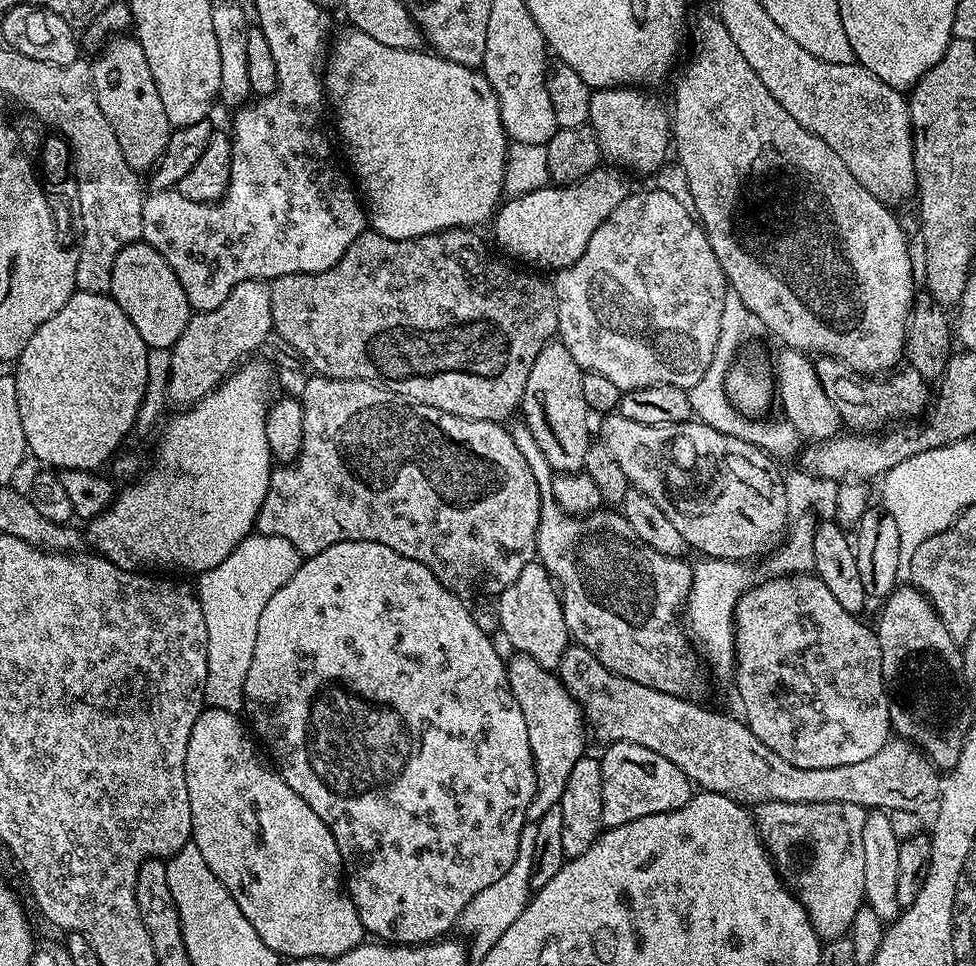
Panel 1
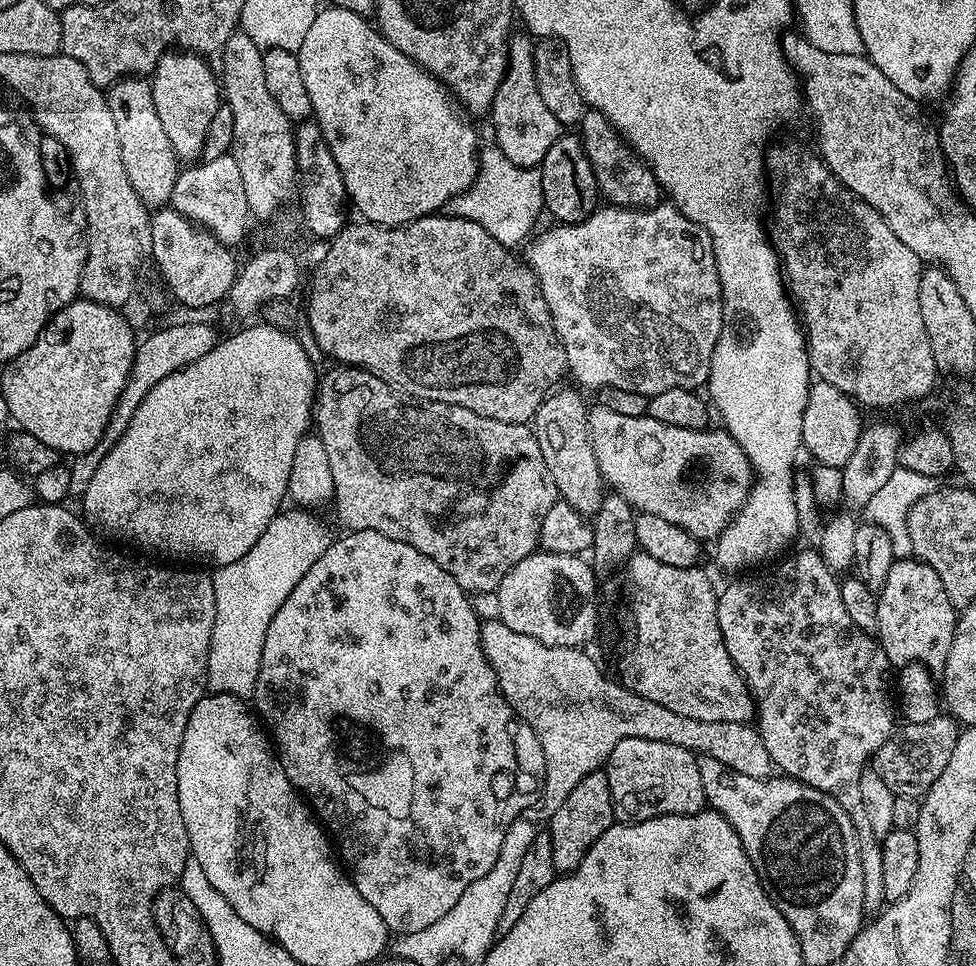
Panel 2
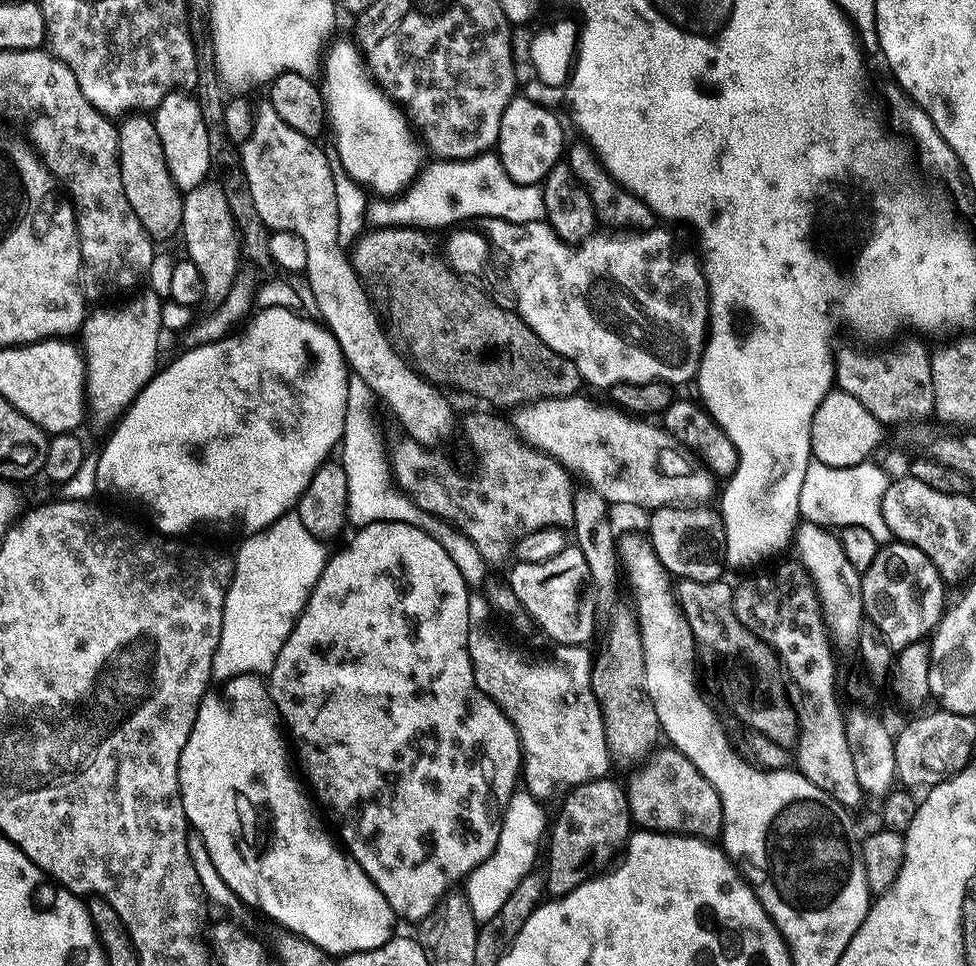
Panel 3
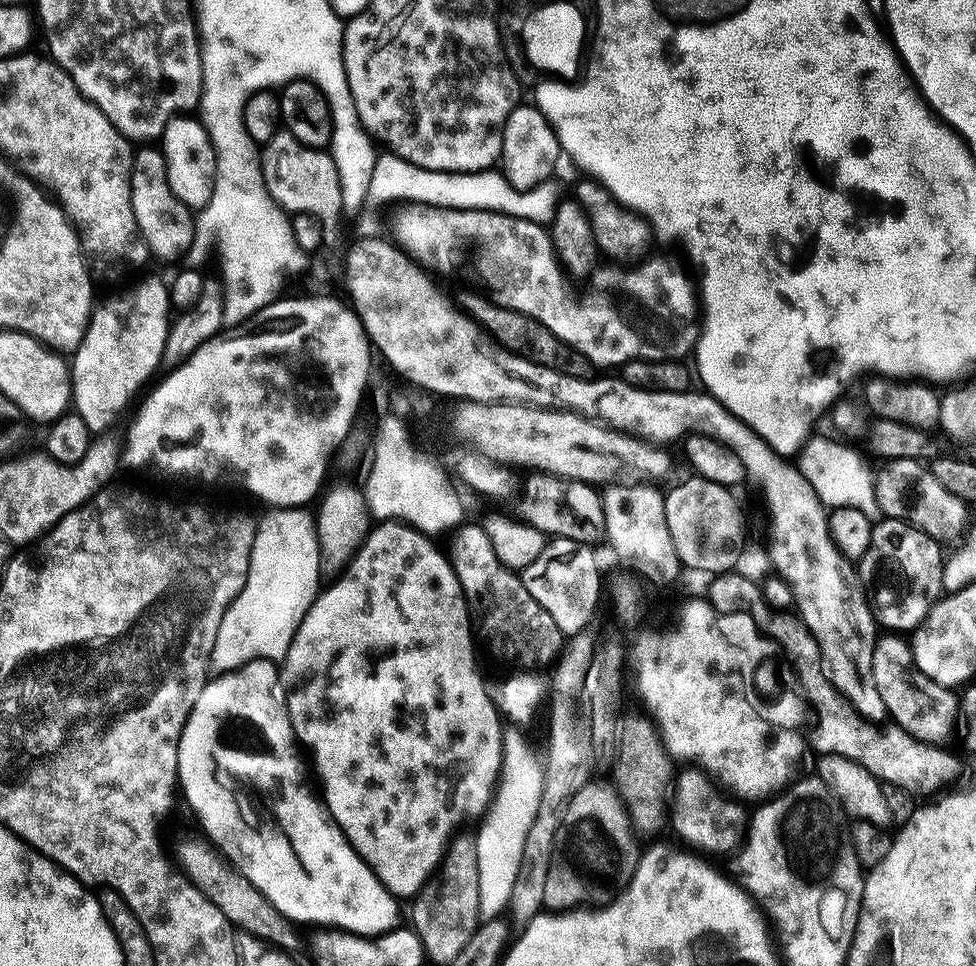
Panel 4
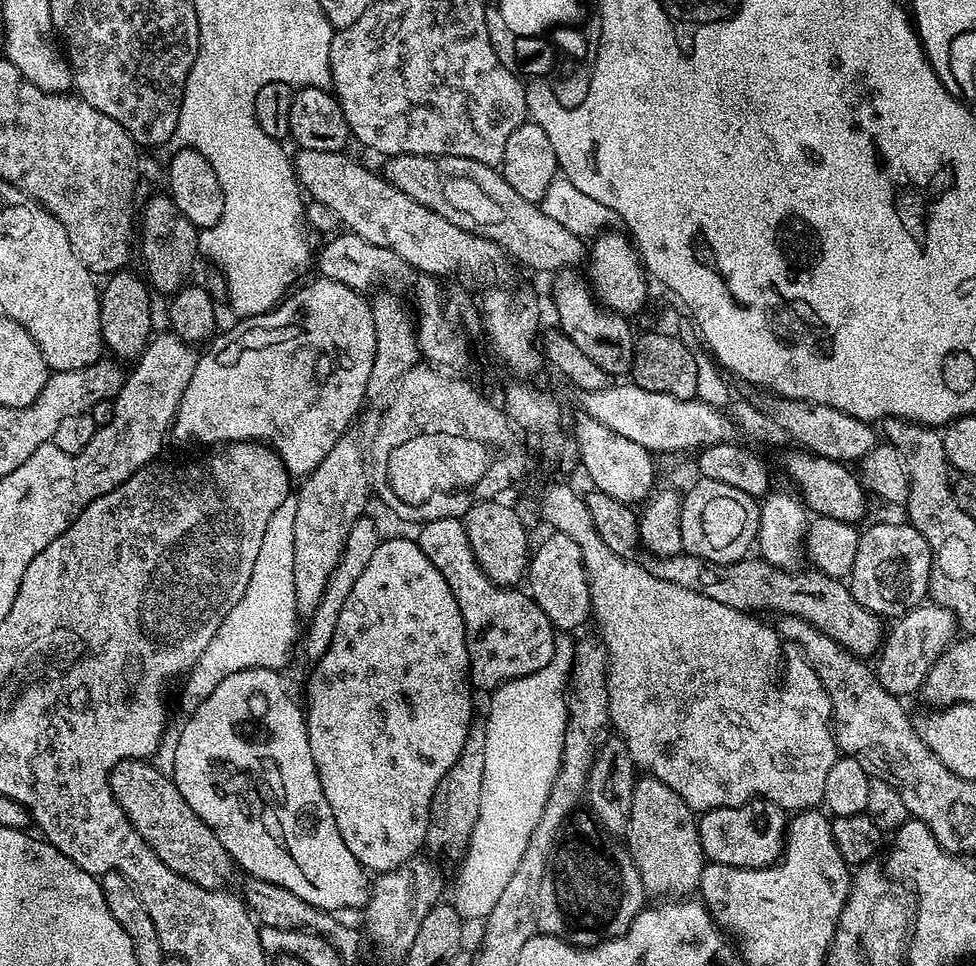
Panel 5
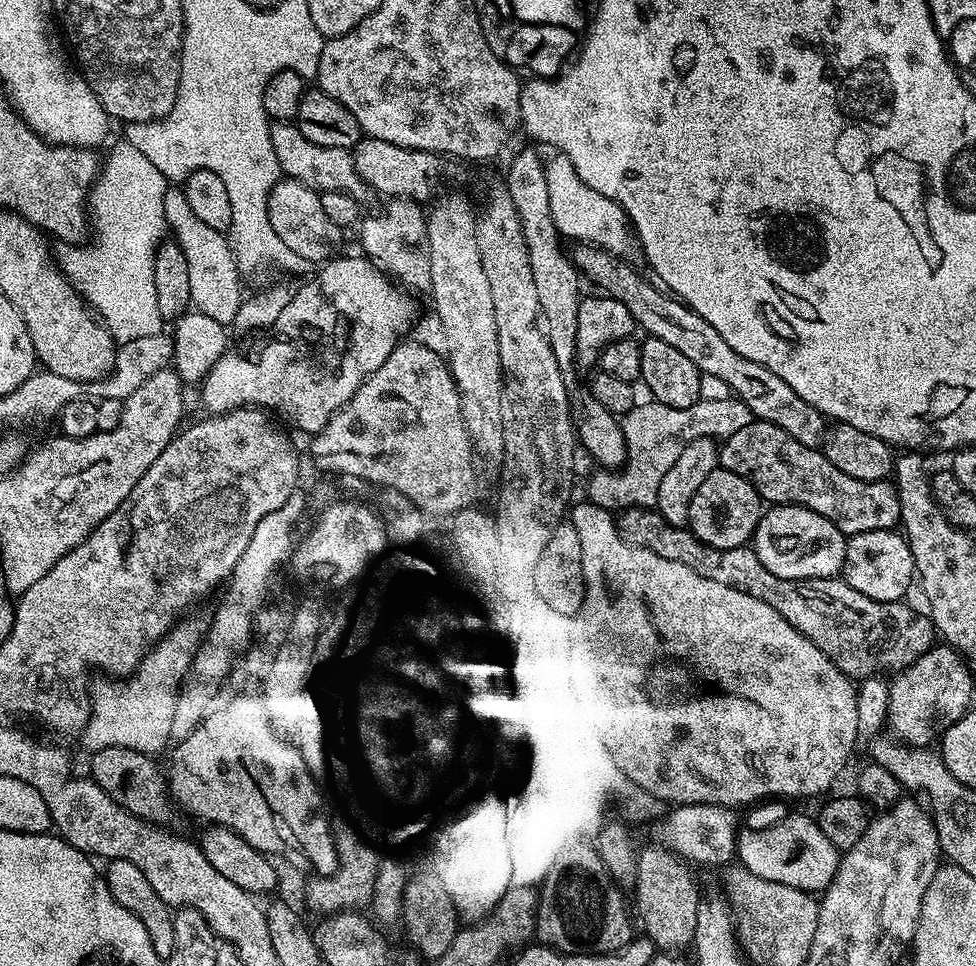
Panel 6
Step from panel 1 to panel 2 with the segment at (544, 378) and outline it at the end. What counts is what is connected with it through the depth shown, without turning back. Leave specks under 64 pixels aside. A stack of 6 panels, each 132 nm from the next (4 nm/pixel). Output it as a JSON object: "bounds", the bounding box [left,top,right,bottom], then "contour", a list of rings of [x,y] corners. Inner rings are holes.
{"bounds":[534,387,606,518],"contour":[[[561,387],[544,397],[540,408],[537,409],[534,417],[534,431],[536,441],[542,450],[542,462],[546,462],[546,470],[550,470],[550,478],[554,482],[559,499],[563,503],[569,504],[578,514],[585,518],[595,517],[596,511],[600,509],[602,498],[606,494],[604,476],[600,473],[598,458],[594,458],[592,449],[592,439],[588,429],[589,405],[584,405],[584,400],[575,392],[577,389]]]}

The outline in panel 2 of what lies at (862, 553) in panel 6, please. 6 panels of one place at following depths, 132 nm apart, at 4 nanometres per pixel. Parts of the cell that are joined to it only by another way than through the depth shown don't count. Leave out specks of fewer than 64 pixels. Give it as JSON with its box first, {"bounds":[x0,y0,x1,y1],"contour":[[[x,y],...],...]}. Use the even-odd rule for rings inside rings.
{"bounds":[877,558,957,674],"contour":[[[919,558],[893,559],[886,582],[880,587],[877,600],[877,626],[880,645],[889,665],[901,666],[918,662],[933,674],[943,673],[946,654],[956,629],[957,609],[953,608],[942,586],[942,578]]]}

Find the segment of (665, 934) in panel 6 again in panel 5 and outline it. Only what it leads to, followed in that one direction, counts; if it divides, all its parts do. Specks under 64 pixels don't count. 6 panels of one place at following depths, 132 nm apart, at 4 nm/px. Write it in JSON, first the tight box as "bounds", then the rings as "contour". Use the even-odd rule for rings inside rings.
{"bounds":[626,774,706,898],"contour":[[[651,774],[641,775],[634,786],[634,802],[630,806],[626,847],[628,853],[632,855],[634,866],[642,878],[644,891],[649,897],[688,898],[699,889],[700,875],[706,867],[706,857],[704,848],[700,844],[697,813],[689,808],[682,797],[674,794],[674,790],[670,790],[670,786],[654,779]]]}

